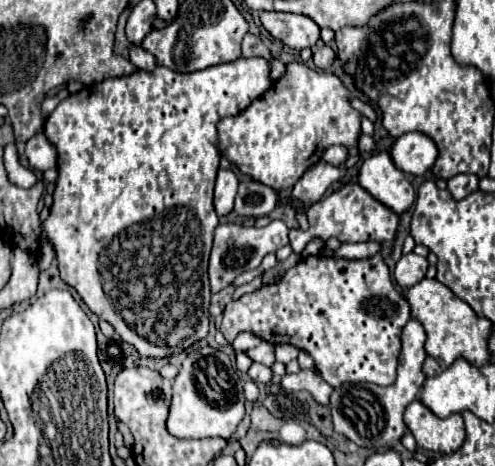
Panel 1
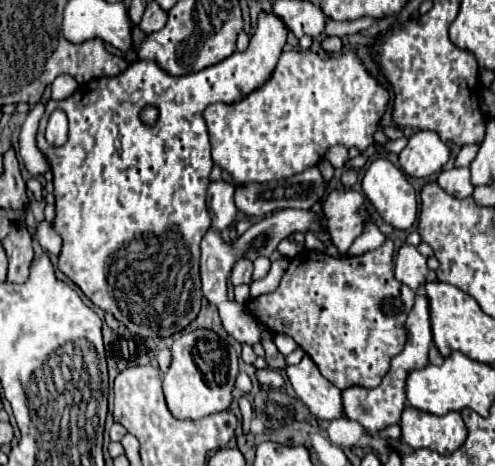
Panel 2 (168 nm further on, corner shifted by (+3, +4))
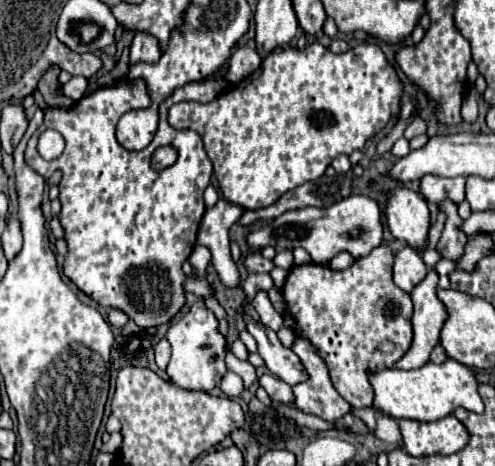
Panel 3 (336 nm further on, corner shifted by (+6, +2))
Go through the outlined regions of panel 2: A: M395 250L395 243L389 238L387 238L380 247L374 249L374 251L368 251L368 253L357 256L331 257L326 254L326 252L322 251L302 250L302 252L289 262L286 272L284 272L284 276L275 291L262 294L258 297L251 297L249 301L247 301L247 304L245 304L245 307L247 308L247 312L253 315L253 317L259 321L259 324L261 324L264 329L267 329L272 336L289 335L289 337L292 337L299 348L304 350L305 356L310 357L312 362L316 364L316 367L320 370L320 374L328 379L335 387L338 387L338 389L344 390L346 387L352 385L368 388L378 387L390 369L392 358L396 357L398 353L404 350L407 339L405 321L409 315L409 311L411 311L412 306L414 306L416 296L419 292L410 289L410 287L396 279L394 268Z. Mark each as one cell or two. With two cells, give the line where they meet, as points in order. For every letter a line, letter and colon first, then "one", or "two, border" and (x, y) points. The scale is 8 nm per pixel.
A: one

